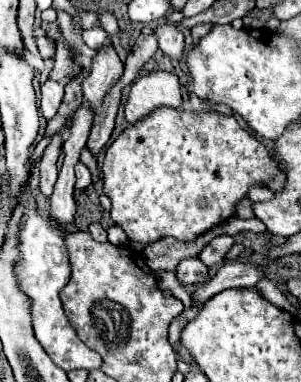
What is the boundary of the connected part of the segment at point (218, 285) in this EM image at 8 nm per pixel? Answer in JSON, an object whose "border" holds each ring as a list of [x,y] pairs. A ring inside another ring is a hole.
{"border":[[[225,262],[213,278],[203,282],[191,294],[191,302],[193,302],[193,306],[203,304],[211,296],[215,296],[227,288],[253,288],[255,282],[259,282],[261,278],[263,278],[261,266],[243,264],[243,262]]]}

